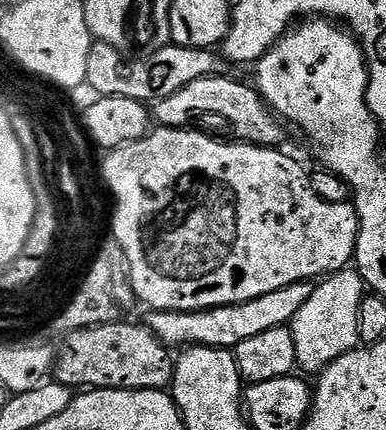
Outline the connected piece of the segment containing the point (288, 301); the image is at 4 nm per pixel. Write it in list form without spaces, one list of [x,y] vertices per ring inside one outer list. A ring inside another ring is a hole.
[[[298,280],[293,286],[285,286],[281,290],[273,290],[273,294],[261,294],[261,298],[253,298],[249,302],[241,302],[233,306],[210,308],[200,312],[157,312],[145,320],[148,328],[163,344],[172,350],[196,348],[197,346],[213,346],[234,350],[245,338],[253,338],[257,334],[265,334],[265,330],[273,330],[290,325],[297,310],[309,302],[312,285],[305,280]]]

